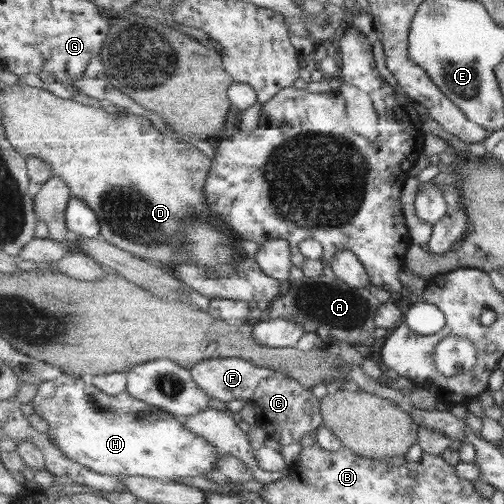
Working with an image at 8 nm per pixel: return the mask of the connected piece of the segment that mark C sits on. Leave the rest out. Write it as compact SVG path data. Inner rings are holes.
M281 374L263 379L250 402L257 410L259 422L267 425L272 431L272 443L278 443L280 447L299 443L305 434L314 435L316 430L324 424L321 399L317 398L313 390L302 385L300 381Z

